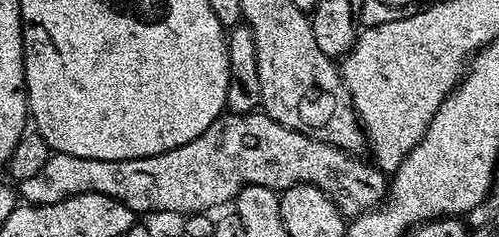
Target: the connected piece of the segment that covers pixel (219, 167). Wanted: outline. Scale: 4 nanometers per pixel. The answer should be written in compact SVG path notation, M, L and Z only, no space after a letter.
M225 112L214 120L214 124L210 124L210 128L206 128L206 132L202 132L202 136L190 140L190 144L182 144L164 154L155 154L149 158L90 160L86 156L53 153L35 176L26 176L26 180L18 183L18 194L29 206L55 204L75 194L105 194L141 215L148 214L151 210L165 210L168 214L187 216L211 211L211 206L220 206L223 202L231 203L243 186L262 184L277 192L288 190L291 186L313 186L338 207L345 219L351 220L379 206L386 197L389 184L385 171L377 168L371 161L363 162L362 159L363 157L314 140L302 132L294 132L266 113Z

